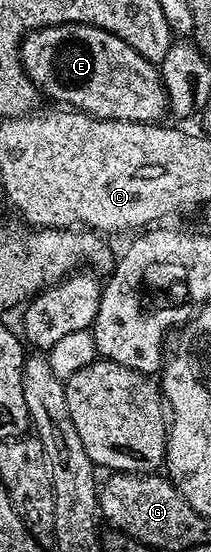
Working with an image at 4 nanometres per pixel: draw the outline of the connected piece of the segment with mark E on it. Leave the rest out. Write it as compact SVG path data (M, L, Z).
M60 23L54 27L36 28L21 40L21 63L42 96L50 95L57 102L54 104L68 105L72 110L94 115L96 119L160 124L167 112L167 96L160 70L131 49L127 41L112 35L104 27L94 27L91 23Z

